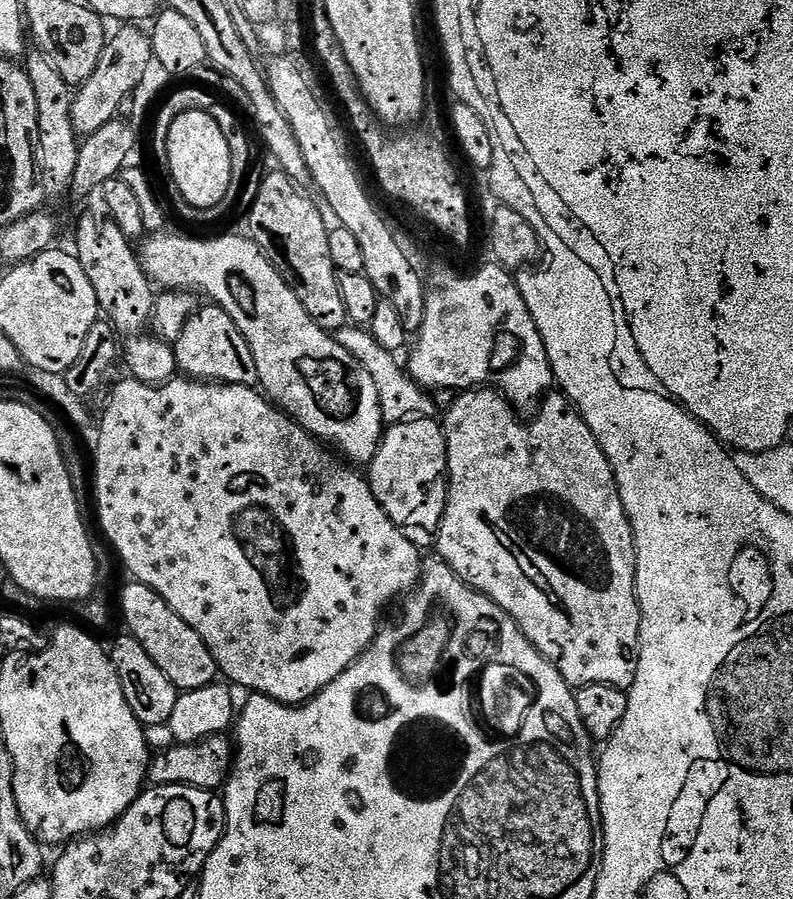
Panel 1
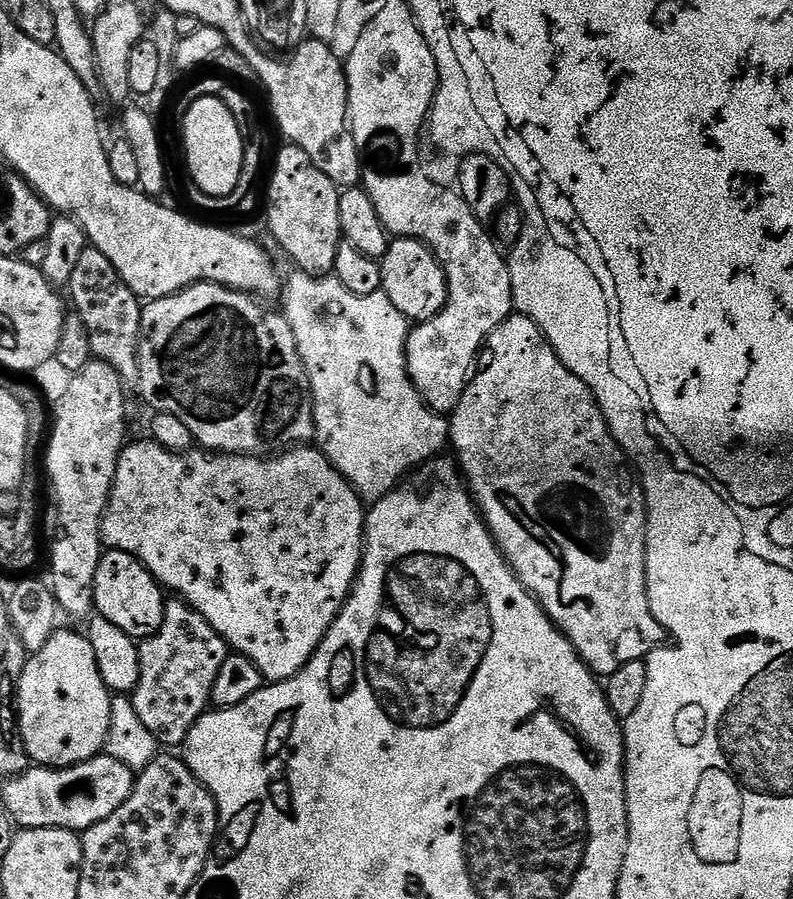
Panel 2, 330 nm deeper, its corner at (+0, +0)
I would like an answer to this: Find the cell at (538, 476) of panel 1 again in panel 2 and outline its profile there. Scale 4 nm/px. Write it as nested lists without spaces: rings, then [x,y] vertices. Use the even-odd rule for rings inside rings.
[[[513,314],[502,322],[489,334],[488,341],[484,343],[482,364],[484,369],[477,371],[469,379],[464,388],[458,406],[450,413],[450,448],[456,451],[456,460],[464,471],[466,487],[484,517],[485,524],[496,539],[500,553],[508,559],[508,565],[514,574],[526,586],[526,590],[535,598],[544,612],[552,619],[552,623],[560,629],[560,633],[572,643],[574,650],[580,655],[584,663],[597,677],[607,678],[618,670],[618,666],[626,666],[626,662],[643,660],[665,643],[666,633],[664,627],[654,618],[648,601],[646,590],[646,526],[648,525],[648,511],[644,501],[644,489],[634,475],[633,469],[626,463],[623,450],[610,434],[606,418],[602,410],[596,405],[596,399],[591,390],[558,358],[558,354],[550,346],[550,342],[542,334],[542,330],[530,318]]]

